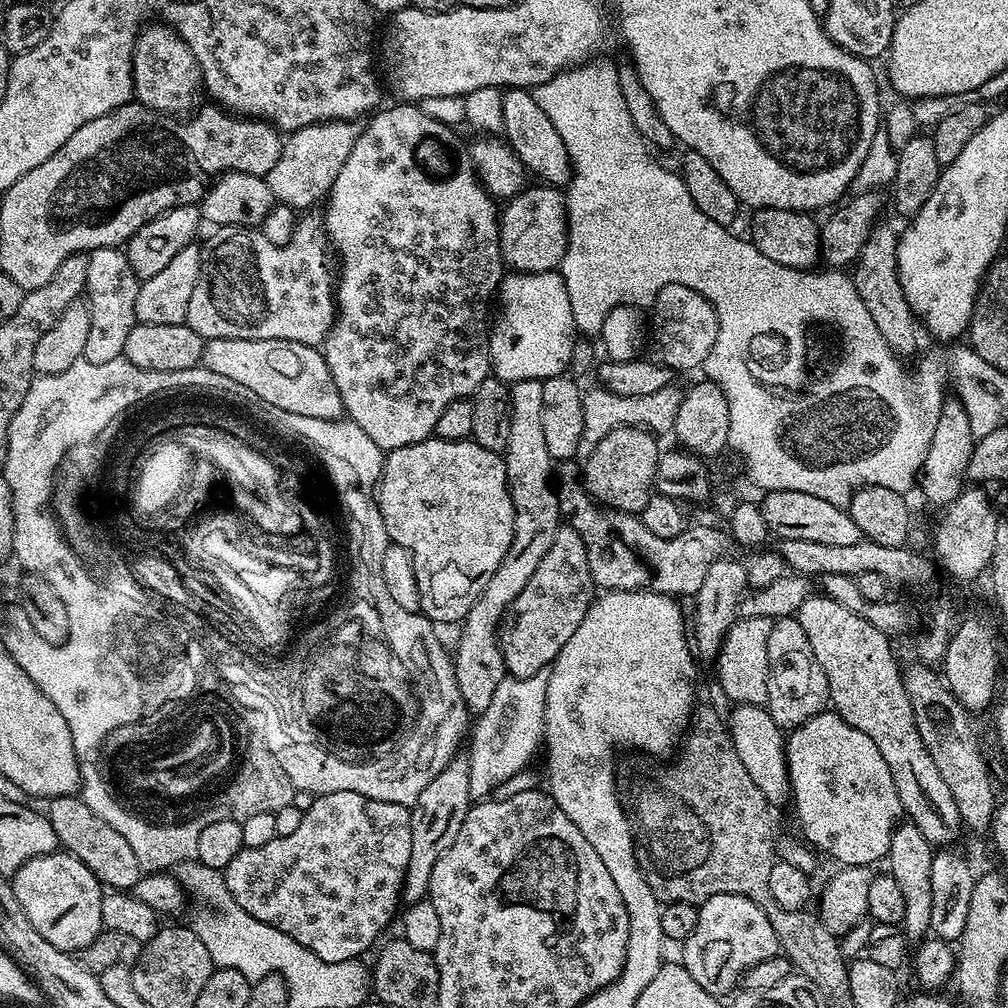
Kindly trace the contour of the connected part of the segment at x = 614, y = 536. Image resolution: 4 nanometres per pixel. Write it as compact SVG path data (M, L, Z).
M575 459L563 461L558 468L558 495L560 497L560 515L566 521L567 527L578 530L578 534L582 538L582 542L586 546L586 562L590 566L590 574L592 575L593 585L597 589L607 590L610 592L617 592L618 590L647 590L649 592L665 592L668 596L673 598L681 598L680 596L688 596L688 598L695 597L698 590L702 590L702 578L706 578L706 570L710 570L710 566L714 562L725 559L729 555L728 552L734 548L734 541L727 531L721 530L719 532L716 528L707 528L706 525L700 524L697 526L689 526L682 534L678 534L678 538L658 538L658 534L650 534L650 530L646 530L646 526L642 523L639 515L625 514L623 512L613 512L605 510L601 505L597 504L588 494L587 488L578 479L578 464Z

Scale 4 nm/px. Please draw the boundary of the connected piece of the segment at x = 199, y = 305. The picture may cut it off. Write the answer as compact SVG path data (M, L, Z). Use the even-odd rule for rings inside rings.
M304 214L297 219L294 238L290 238L286 246L274 246L274 242L269 242L261 234L259 227L217 227L208 245L205 243L202 248L202 266L198 274L198 286L194 286L194 294L190 298L187 324L205 341L214 338L246 338L289 340L302 342L311 348L323 345L328 331L336 323L334 260L326 247L321 217L312 215L316 214Z

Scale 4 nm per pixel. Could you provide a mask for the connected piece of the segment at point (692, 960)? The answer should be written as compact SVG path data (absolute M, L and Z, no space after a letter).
M714 894L706 898L696 910L694 930L682 941L684 969L706 990L717 998L727 997L727 992L758 962L774 958L780 952L780 943L770 926L770 918L738 894Z

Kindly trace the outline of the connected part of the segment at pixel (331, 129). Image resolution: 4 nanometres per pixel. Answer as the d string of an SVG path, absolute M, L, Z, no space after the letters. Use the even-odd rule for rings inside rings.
M328 120L325 124L302 126L297 132L291 133L284 140L282 154L278 154L278 162L274 162L274 168L268 172L266 177L273 201L297 210L315 209L312 207L316 203L319 205L334 186L334 178L338 178L338 170L346 166L346 158L350 158L350 150L354 150L354 142L362 131L361 125L358 125L360 124L350 120Z

